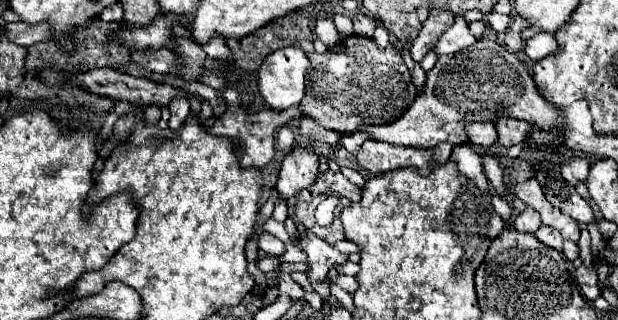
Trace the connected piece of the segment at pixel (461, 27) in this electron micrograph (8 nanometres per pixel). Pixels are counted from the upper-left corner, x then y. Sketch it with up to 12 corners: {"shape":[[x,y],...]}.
{"shape":[[457,16],[439,38],[437,54],[455,54],[473,46],[469,22]]}

